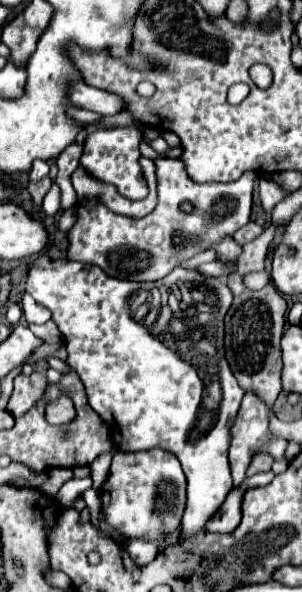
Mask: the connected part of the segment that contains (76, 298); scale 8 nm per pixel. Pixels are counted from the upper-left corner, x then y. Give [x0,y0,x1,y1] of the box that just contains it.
[25,254,245,540]

